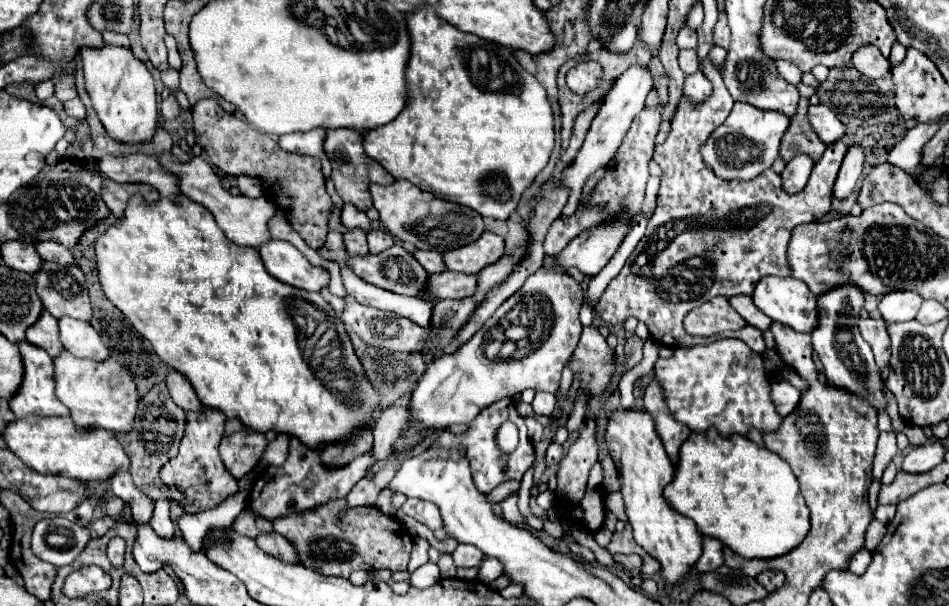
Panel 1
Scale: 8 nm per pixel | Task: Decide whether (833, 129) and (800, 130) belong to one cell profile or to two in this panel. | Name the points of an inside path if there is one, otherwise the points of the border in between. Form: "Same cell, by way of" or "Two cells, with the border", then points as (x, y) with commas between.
Two cells, with the border (810, 106), (808, 107), (807, 112), (808, 123), (811, 125), (812, 131), (815, 132), (815, 134), (825, 144), (828, 145)

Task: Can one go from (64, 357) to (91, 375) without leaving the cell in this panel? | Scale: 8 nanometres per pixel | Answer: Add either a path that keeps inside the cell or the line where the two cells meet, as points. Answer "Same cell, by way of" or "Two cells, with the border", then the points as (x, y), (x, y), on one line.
Same cell, by way of (78, 369)

